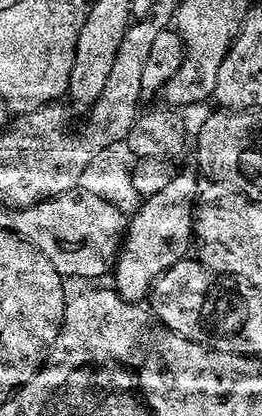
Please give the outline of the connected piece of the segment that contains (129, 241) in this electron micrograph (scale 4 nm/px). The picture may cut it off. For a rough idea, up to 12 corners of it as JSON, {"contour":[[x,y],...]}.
{"contour":[[179,168],[129,218],[112,287],[141,302],[191,252],[200,177]]}

